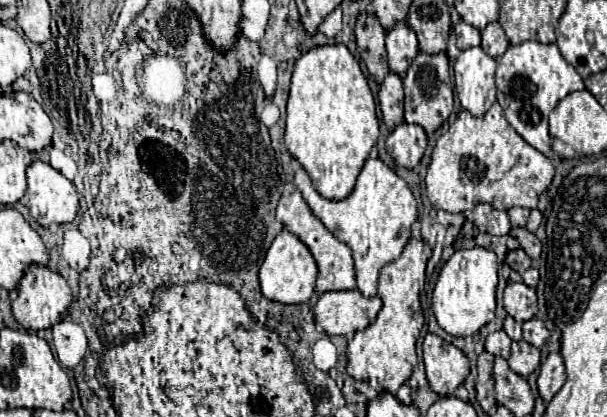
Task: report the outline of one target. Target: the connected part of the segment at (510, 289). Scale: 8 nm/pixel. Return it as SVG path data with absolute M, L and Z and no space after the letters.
M508 283L504 289L504 309L520 323L532 319L538 311L536 291L524 283Z

